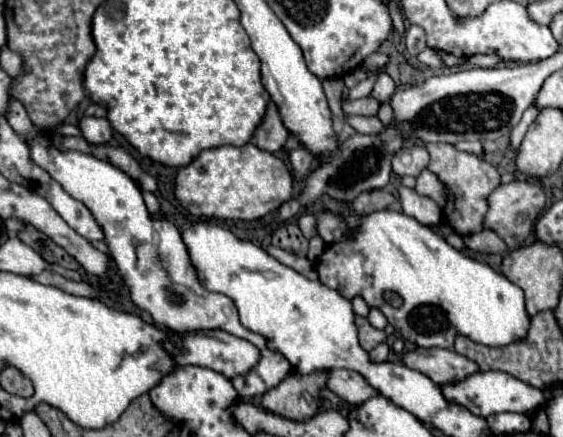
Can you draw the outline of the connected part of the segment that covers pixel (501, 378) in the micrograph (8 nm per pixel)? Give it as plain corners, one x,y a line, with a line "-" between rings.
480,371
480,373
470,375
462,383
442,385
442,393
446,393
446,397
450,397
450,401
458,401
458,405
466,405
466,409
470,409
470,413
480,415
480,417
488,417
492,413
504,413
504,411
532,413
538,407
546,405
546,397
540,389
534,389
534,387
510,377
508,373
498,373
498,371
486,371
486,373

